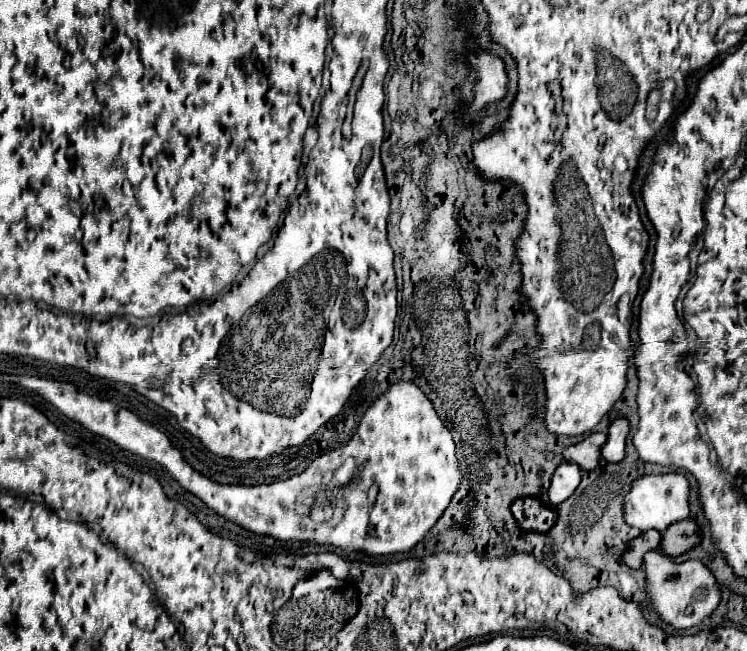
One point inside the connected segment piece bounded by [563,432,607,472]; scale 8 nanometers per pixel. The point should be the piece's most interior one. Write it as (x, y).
(586, 454)

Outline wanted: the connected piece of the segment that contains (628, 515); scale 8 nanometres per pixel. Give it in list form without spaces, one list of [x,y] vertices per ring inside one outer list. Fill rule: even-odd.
[[[659,474],[659,476],[641,476],[633,482],[631,492],[623,500],[625,522],[641,532],[657,530],[663,534],[673,522],[687,520],[691,516],[689,508],[689,480],[683,474]]]

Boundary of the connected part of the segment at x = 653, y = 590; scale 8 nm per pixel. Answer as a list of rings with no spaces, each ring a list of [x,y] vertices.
[[[653,550],[645,554],[643,570],[649,584],[649,596],[653,598],[653,608],[667,624],[671,624],[677,630],[699,626],[719,606],[721,592],[717,580],[713,572],[699,560],[687,560],[677,564],[673,560],[667,560],[667,556],[663,556],[661,552]]]

